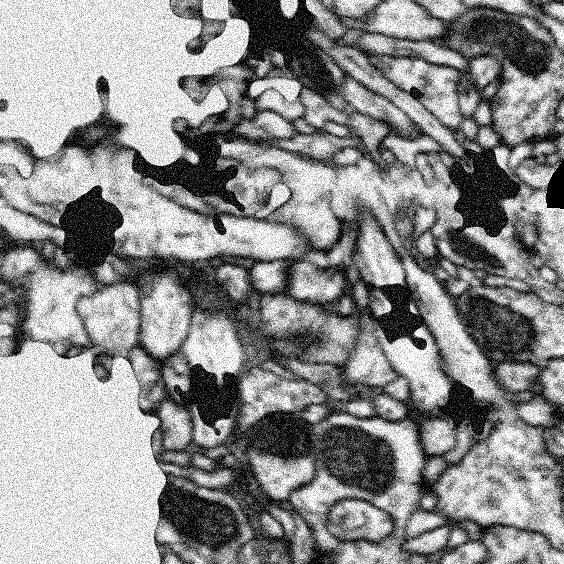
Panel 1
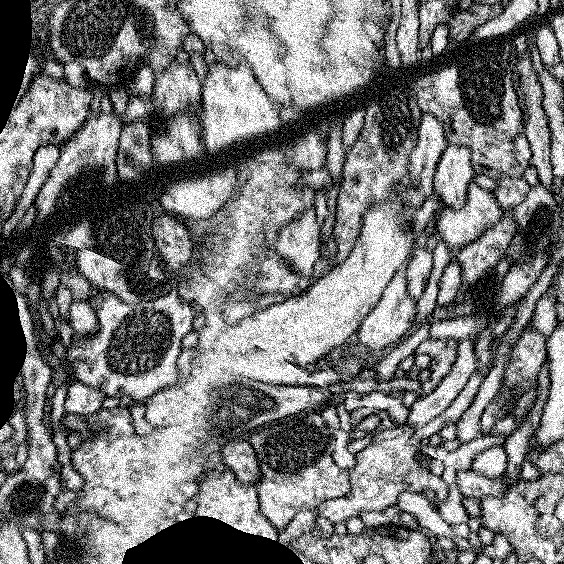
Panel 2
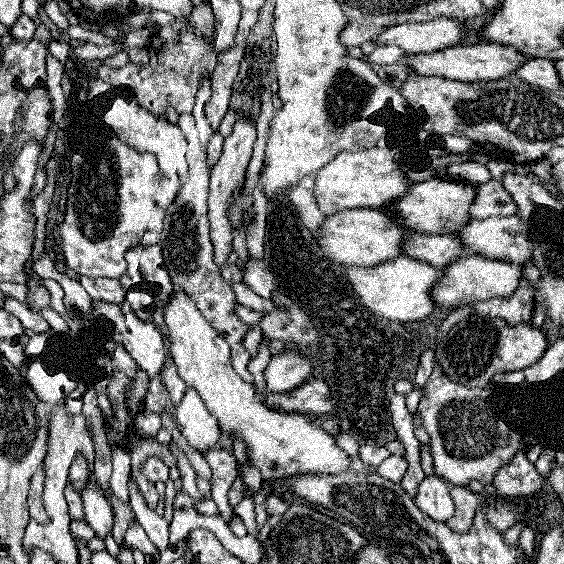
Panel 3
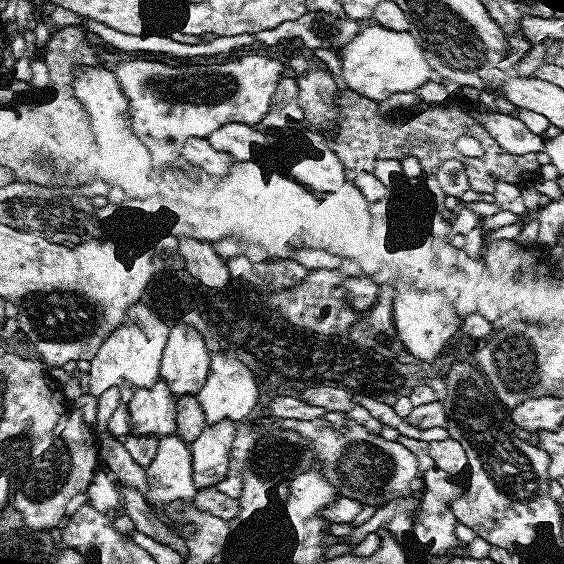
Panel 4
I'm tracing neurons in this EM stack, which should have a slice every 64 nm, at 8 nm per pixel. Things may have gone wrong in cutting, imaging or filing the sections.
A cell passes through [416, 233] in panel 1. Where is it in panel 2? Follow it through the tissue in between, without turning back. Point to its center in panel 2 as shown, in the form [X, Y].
[376, 401]

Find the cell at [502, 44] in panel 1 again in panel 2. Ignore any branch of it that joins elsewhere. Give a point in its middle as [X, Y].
[556, 534]

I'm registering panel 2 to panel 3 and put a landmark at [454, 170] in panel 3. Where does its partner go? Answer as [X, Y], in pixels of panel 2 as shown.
[155, 98]

